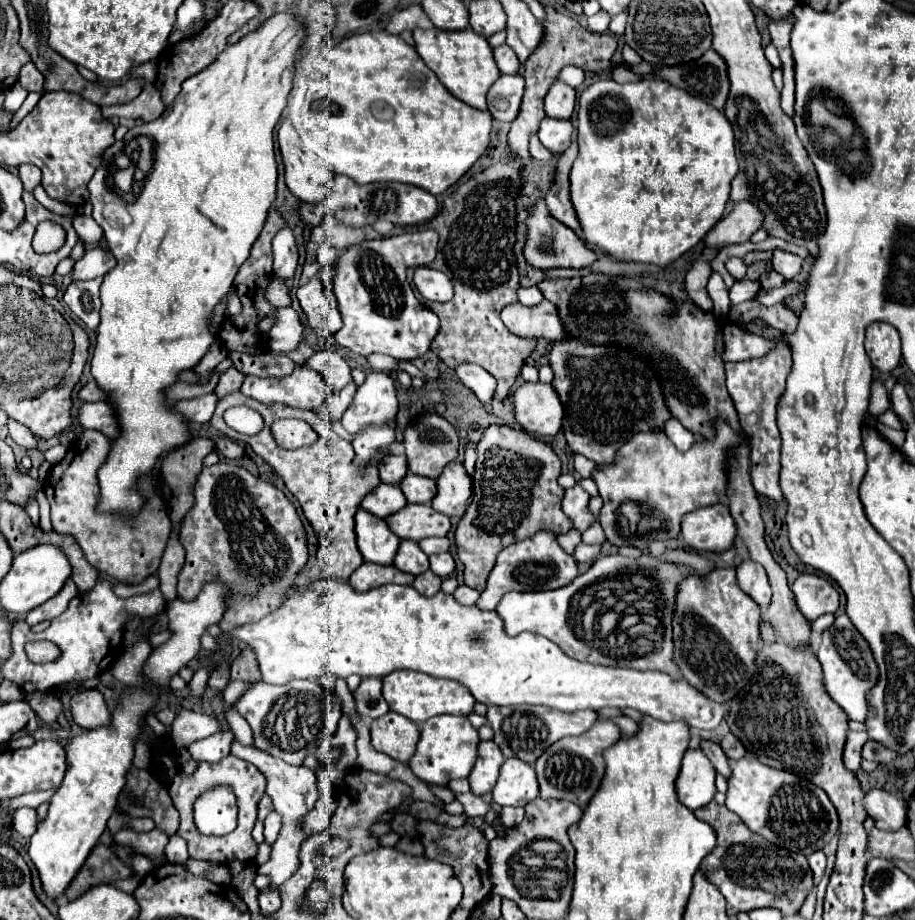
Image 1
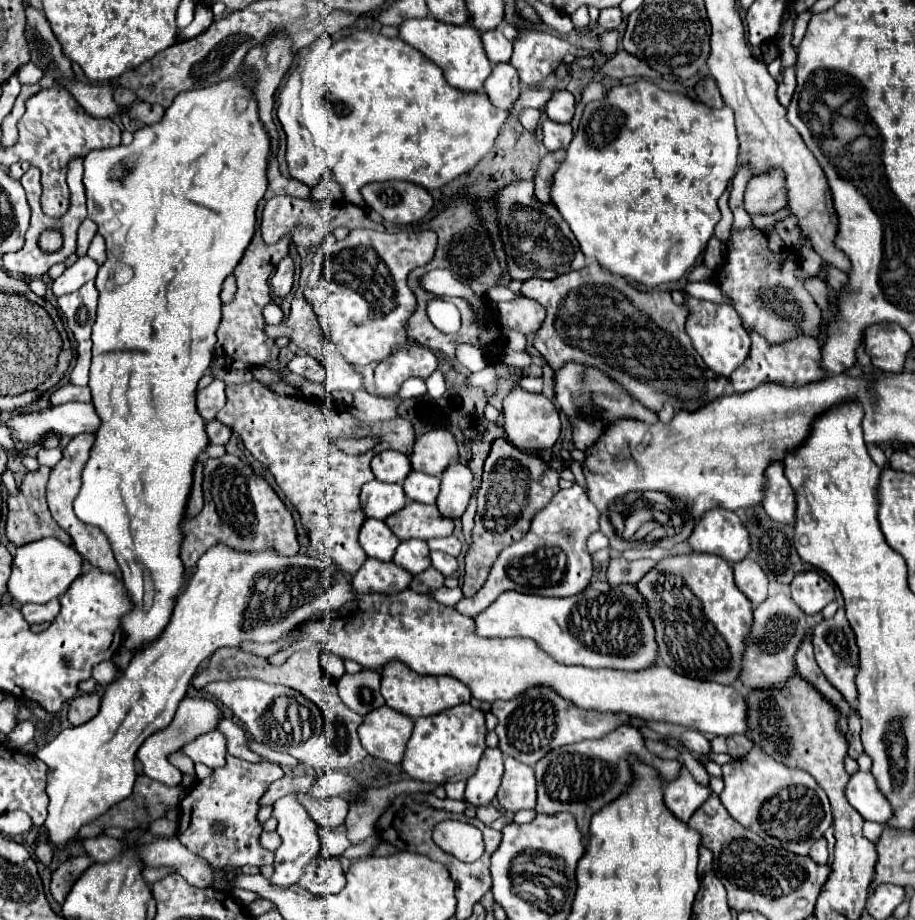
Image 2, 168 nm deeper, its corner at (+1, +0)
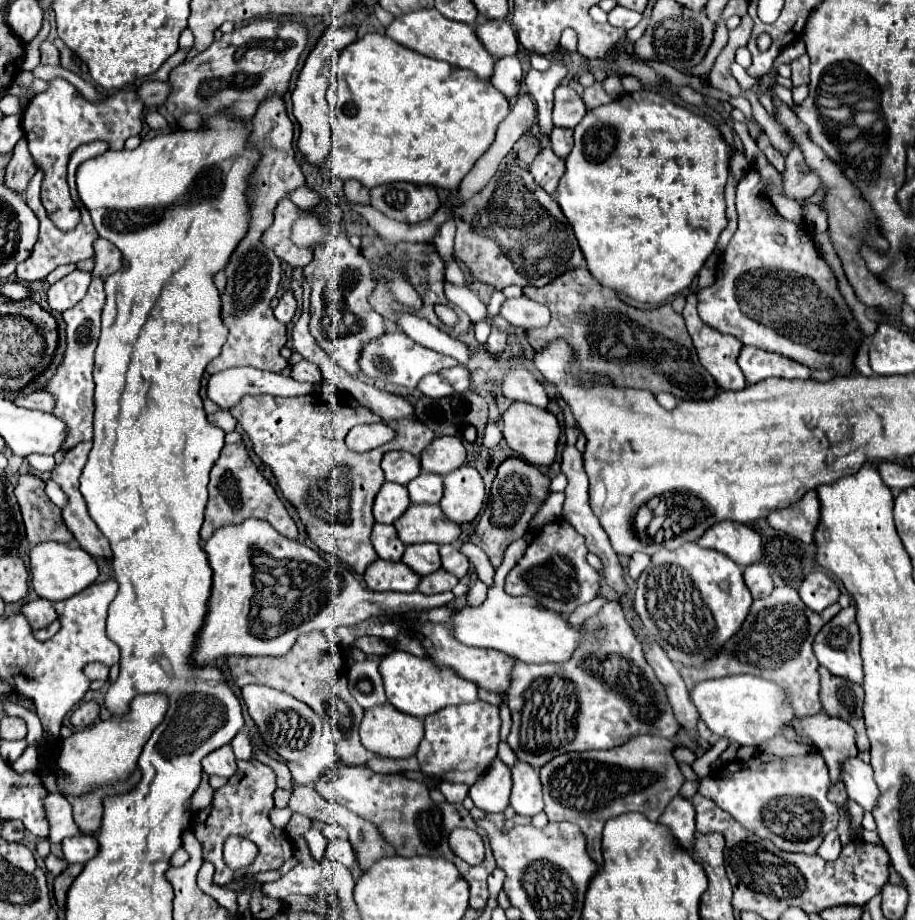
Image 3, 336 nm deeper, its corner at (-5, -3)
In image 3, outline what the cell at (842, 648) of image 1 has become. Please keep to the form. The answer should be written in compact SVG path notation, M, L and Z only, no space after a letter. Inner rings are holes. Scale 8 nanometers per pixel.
M850 605L832 617L814 639L814 655L830 673L854 683L862 683L860 631L856 625L856 607Z

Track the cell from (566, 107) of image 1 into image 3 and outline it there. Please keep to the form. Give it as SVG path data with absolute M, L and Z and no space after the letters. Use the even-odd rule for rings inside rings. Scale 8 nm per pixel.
M560 85L554 95L556 95L554 111L552 111L554 125L574 129L586 115L586 107L584 107L580 95L572 87L564 87L564 85Z

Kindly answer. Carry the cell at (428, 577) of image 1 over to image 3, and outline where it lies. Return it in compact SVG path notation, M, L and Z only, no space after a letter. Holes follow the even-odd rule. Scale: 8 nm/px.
M438 569L432 575L426 575L420 579L418 591L424 595L436 595L436 593L444 593L444 591L452 591L456 587L458 579L448 573L446 569Z

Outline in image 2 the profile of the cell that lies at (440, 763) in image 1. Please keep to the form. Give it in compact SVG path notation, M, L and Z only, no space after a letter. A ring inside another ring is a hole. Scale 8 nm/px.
M470 704L446 708L434 716L418 718L414 722L414 732L408 740L402 768L414 780L432 782L432 784L468 780L474 774L482 752L486 750L484 736L486 736L484 712L472 708Z

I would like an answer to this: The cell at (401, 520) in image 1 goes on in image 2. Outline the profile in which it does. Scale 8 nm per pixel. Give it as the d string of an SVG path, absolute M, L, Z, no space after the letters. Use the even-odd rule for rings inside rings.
M408 502L402 510L390 514L384 522L400 541L413 538L428 541L432 538L450 536L454 530L454 522L438 514L436 506L420 502Z

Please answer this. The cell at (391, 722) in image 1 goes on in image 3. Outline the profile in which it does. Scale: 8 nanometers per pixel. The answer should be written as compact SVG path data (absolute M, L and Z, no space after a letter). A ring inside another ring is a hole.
M384 703L382 707L376 705L376 709L366 709L364 719L360 723L360 741L366 749L374 751L380 757L390 759L406 759L416 755L416 749L424 737L424 723L418 717L408 717L406 713L400 713L394 705Z

